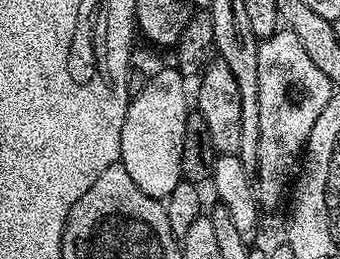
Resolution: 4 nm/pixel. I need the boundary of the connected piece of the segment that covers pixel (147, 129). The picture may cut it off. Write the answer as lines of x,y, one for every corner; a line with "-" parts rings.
176,67
160,69
156,74
149,76
136,97
128,102
126,119
122,123
122,147
120,148
119,164
126,167
126,175
134,179
138,191
146,191
146,195
157,199
167,199
170,191
178,187
182,180
180,168
182,167
182,135
186,135
186,119
190,112
190,97
184,94
186,78

